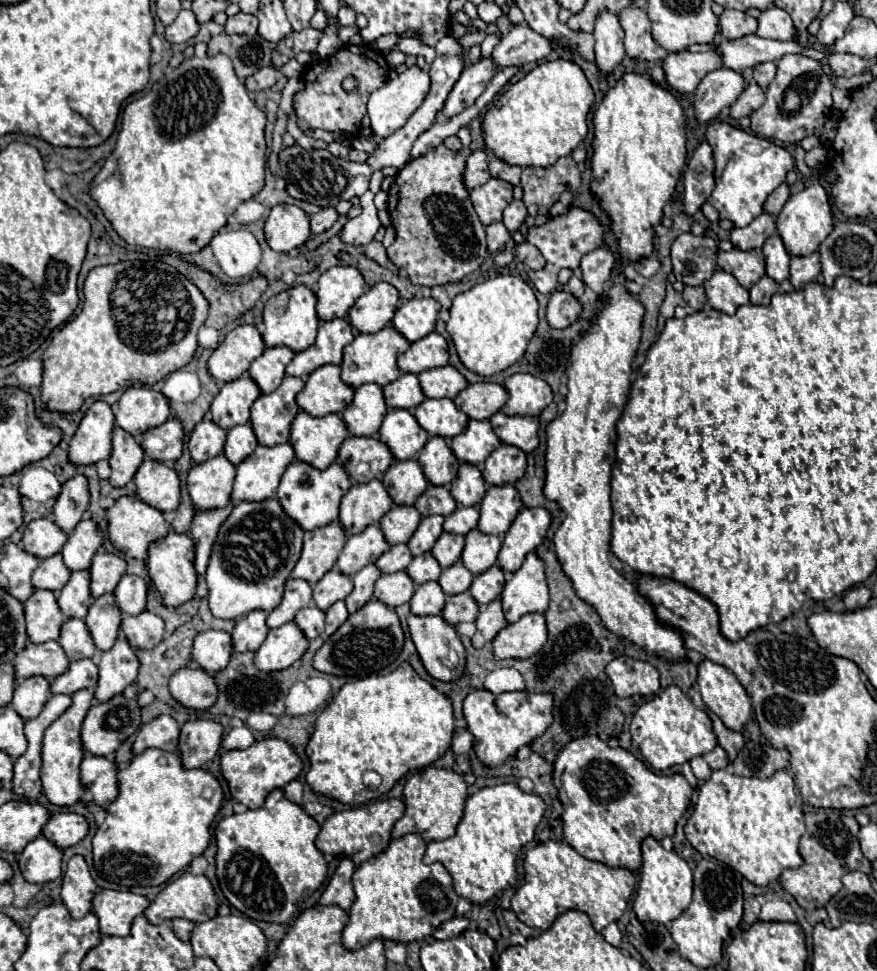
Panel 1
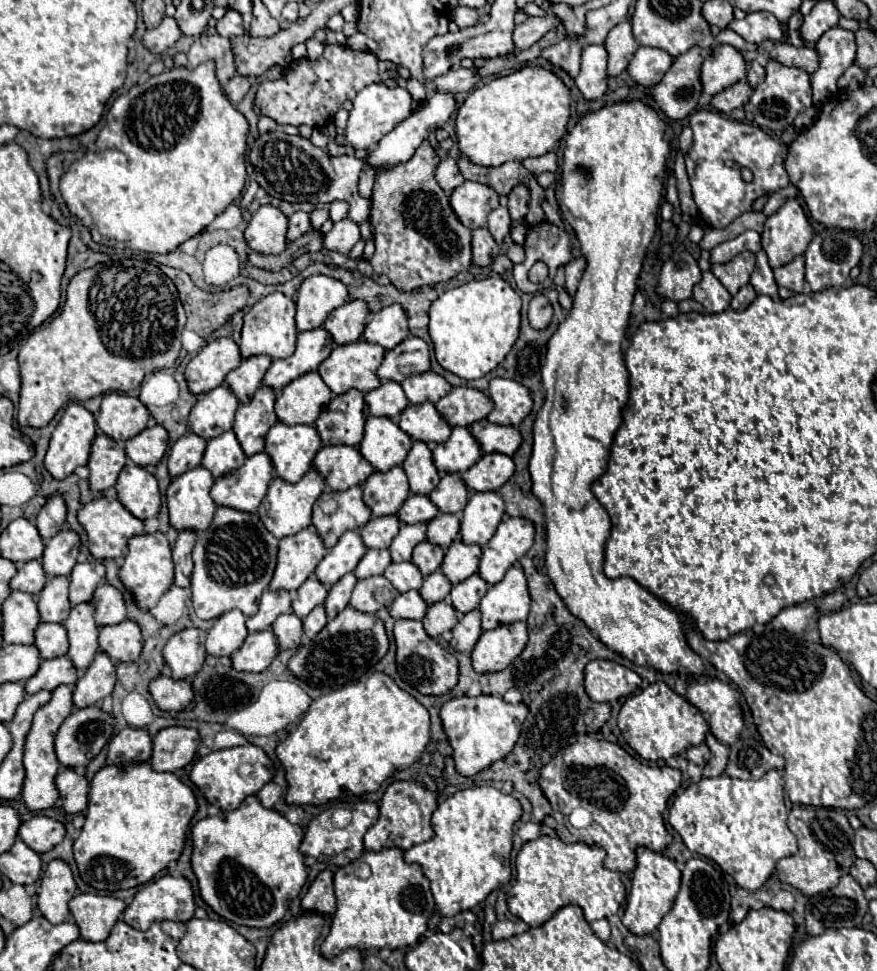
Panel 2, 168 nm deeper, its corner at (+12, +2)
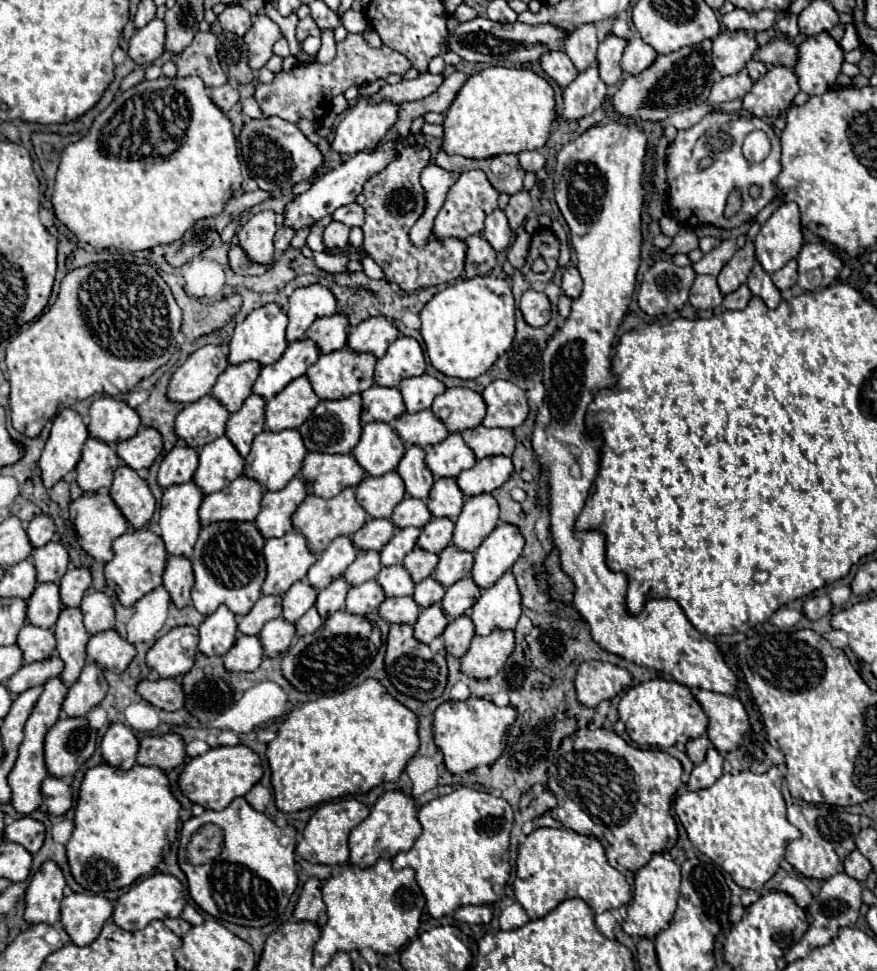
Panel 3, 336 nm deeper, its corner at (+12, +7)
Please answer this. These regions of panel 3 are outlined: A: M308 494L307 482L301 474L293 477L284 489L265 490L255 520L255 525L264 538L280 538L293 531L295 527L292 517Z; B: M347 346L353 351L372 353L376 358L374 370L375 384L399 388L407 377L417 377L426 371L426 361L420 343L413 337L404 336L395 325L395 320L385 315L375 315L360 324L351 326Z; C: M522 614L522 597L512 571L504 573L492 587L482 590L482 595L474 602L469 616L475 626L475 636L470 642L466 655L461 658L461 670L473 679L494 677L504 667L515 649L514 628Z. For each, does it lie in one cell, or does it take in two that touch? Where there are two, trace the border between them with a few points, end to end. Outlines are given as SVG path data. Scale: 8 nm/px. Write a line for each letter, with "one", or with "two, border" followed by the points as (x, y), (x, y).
A: one
B: two, border (401, 335), (387, 347), (384, 354), (377, 358)
C: two, border (512, 630), (497, 629), (485, 635), (475, 634)

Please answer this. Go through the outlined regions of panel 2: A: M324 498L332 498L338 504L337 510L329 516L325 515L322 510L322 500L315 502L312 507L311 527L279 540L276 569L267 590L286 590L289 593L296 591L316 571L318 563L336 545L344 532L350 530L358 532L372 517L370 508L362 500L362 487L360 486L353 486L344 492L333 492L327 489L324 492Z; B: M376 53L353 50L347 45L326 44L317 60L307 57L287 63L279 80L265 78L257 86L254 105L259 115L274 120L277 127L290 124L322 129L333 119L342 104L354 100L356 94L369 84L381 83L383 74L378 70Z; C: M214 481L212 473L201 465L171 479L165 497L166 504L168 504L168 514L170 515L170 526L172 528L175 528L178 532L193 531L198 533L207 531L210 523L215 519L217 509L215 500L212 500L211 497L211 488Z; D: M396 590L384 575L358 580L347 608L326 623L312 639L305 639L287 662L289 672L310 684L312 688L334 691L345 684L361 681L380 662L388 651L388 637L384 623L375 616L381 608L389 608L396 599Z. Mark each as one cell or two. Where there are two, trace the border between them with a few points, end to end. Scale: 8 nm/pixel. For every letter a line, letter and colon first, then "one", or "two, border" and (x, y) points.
A: two, border (311, 527), (315, 529), (328, 551)
B: one
C: one
D: two, border (349, 606), (365, 613), (374, 614)

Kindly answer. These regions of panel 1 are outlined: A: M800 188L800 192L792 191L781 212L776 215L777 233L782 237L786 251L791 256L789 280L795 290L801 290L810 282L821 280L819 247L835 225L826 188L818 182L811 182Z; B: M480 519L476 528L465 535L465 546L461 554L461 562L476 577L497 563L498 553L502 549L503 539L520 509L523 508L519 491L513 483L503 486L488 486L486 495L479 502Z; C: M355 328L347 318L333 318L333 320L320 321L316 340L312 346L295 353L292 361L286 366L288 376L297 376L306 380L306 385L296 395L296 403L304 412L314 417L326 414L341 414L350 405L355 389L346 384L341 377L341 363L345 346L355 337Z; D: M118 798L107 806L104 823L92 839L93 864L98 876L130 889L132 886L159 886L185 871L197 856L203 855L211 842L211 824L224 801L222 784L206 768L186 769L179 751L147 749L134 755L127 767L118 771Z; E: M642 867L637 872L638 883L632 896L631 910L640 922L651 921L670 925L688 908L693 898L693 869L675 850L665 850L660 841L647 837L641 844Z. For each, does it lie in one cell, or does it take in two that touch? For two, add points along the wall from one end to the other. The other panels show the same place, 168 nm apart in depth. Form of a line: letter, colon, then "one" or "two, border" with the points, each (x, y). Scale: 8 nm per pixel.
A: two, border (818, 251), (813, 251), (808, 255), (794, 255), (791, 257)
B: two, border (477, 526), (483, 533), (494, 533), (501, 536)
C: two, border (340, 365), (338, 363), (320, 365), (306, 379)
D: one
E: one

